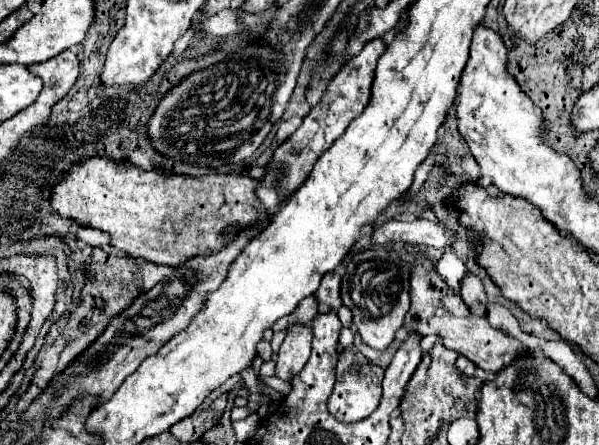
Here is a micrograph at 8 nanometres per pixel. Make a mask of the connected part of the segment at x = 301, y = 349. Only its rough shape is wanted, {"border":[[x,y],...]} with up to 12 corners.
{"border":[[294,322],[278,352],[276,376],[292,380],[310,356],[312,328]]}

